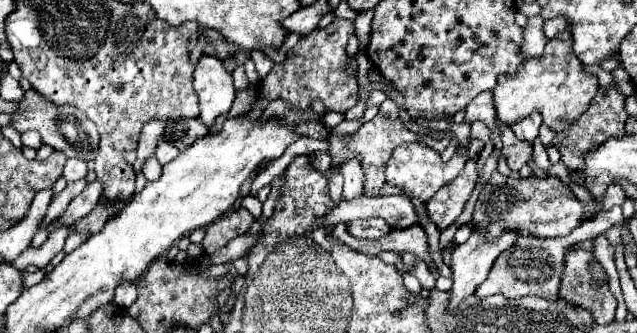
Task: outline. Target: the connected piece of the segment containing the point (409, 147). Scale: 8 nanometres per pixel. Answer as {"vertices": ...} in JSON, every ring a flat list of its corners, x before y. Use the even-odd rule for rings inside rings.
{"vertices":[[410,142,410,144,400,144,388,164,386,164,386,182,394,184,394,186,400,186,404,190,410,190,414,192,414,196,422,202,430,200,444,184,448,184,450,180,454,180,460,170,464,168,464,162,466,162,466,152,468,152,468,144,464,146,458,146,456,154,452,156,450,162,442,162,440,154,436,150,432,150,428,144,424,142]]}

